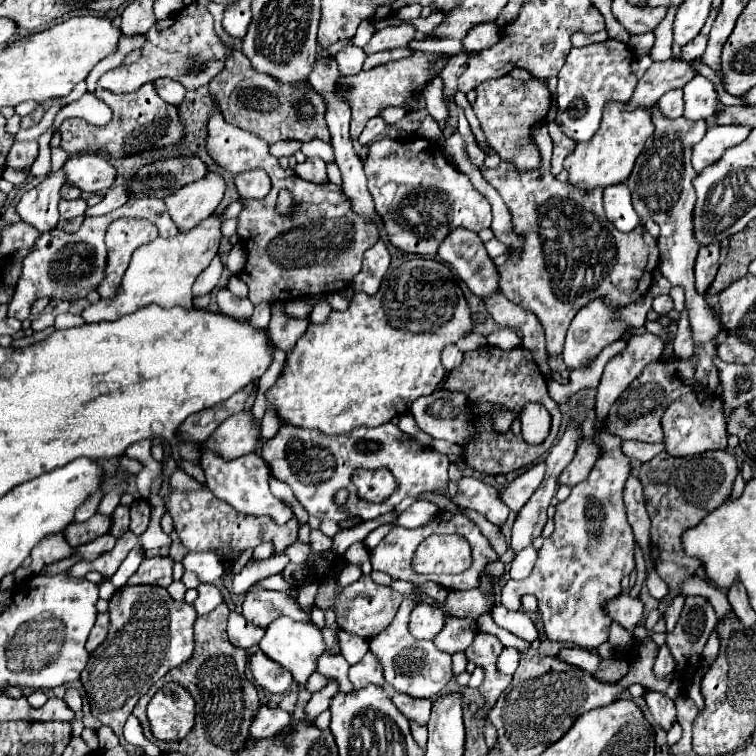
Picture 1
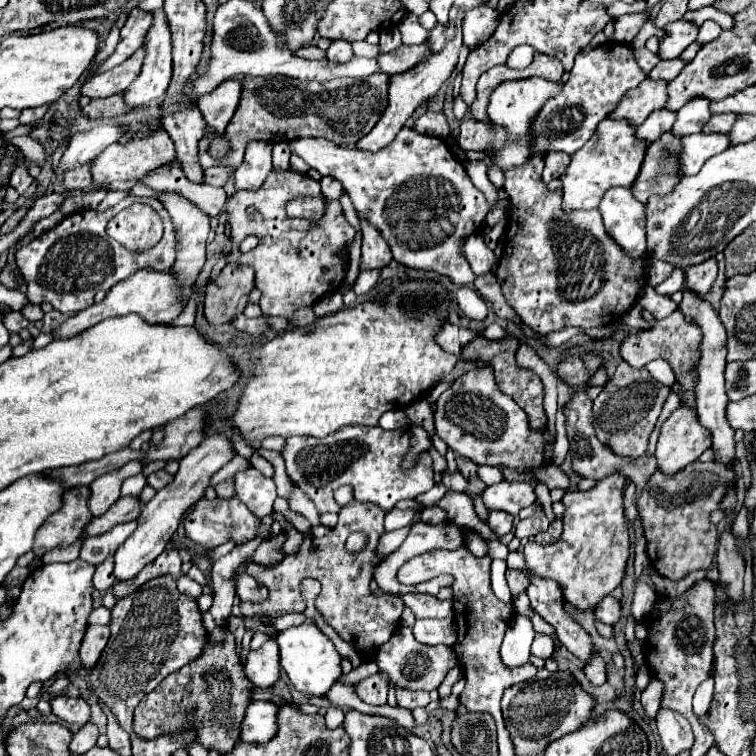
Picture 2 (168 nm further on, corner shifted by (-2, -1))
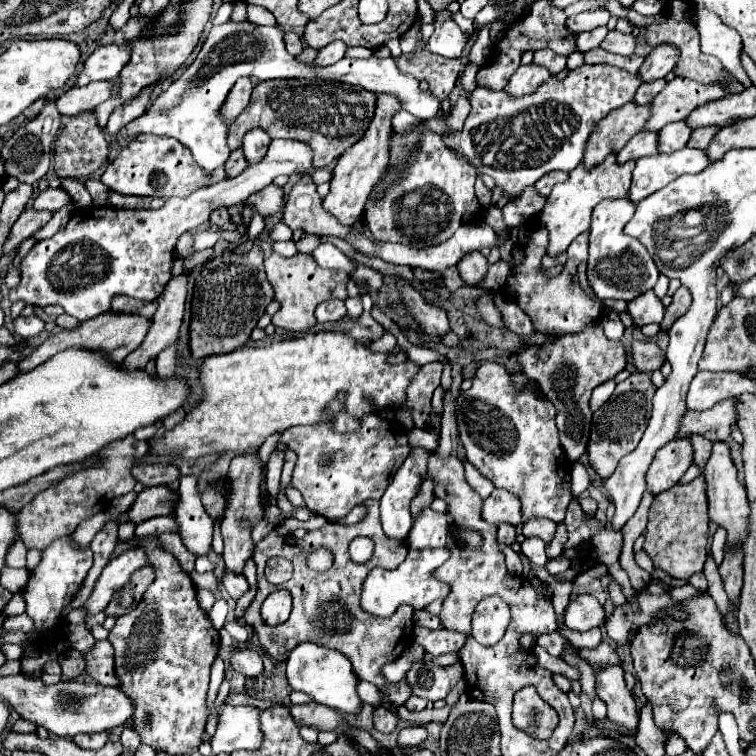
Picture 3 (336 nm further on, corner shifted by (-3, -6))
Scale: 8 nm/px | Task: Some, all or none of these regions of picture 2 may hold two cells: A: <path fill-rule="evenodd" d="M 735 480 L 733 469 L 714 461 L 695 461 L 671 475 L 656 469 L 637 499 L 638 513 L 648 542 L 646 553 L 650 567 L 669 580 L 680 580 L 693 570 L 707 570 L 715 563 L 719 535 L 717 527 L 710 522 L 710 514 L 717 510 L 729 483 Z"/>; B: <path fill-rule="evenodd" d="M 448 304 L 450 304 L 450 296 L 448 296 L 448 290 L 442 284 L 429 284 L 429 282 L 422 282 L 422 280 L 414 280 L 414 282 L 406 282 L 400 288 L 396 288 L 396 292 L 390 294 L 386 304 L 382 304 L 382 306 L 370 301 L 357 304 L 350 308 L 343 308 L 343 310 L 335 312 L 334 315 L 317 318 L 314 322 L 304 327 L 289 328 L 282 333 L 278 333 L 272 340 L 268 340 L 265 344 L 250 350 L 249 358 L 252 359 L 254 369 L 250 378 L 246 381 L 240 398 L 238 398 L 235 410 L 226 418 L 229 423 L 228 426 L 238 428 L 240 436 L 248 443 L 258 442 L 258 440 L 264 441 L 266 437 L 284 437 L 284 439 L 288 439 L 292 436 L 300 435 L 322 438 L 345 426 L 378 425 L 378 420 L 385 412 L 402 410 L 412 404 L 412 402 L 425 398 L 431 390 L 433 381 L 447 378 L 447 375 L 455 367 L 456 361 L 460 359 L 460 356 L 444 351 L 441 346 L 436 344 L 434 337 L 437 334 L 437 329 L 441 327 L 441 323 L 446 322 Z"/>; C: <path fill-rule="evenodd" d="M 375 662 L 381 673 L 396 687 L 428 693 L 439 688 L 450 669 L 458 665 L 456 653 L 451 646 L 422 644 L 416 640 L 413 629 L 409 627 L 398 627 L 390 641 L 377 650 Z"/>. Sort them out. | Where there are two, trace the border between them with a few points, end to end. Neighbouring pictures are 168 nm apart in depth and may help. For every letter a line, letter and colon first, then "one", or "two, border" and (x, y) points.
A: one
B: one
C: one

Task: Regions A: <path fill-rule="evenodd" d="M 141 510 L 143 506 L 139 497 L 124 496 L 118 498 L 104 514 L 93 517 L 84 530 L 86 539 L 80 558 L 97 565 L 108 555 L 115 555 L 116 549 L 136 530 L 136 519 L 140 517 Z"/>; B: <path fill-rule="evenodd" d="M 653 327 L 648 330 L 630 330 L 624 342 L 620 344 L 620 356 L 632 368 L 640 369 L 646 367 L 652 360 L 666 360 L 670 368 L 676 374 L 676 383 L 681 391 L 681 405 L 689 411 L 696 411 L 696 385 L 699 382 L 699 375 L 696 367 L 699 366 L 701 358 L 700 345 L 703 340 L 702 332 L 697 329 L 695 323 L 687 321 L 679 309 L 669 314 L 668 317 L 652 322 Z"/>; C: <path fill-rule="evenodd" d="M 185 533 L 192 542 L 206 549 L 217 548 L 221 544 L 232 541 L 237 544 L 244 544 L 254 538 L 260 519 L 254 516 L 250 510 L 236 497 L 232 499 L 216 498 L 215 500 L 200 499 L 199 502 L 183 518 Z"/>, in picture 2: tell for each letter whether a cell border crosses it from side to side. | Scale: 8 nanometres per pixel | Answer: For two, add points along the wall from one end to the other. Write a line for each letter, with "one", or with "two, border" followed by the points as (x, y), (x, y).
A: two, border (135, 521), (131, 520), (116, 524), (98, 536), (86, 537)
B: one
C: one

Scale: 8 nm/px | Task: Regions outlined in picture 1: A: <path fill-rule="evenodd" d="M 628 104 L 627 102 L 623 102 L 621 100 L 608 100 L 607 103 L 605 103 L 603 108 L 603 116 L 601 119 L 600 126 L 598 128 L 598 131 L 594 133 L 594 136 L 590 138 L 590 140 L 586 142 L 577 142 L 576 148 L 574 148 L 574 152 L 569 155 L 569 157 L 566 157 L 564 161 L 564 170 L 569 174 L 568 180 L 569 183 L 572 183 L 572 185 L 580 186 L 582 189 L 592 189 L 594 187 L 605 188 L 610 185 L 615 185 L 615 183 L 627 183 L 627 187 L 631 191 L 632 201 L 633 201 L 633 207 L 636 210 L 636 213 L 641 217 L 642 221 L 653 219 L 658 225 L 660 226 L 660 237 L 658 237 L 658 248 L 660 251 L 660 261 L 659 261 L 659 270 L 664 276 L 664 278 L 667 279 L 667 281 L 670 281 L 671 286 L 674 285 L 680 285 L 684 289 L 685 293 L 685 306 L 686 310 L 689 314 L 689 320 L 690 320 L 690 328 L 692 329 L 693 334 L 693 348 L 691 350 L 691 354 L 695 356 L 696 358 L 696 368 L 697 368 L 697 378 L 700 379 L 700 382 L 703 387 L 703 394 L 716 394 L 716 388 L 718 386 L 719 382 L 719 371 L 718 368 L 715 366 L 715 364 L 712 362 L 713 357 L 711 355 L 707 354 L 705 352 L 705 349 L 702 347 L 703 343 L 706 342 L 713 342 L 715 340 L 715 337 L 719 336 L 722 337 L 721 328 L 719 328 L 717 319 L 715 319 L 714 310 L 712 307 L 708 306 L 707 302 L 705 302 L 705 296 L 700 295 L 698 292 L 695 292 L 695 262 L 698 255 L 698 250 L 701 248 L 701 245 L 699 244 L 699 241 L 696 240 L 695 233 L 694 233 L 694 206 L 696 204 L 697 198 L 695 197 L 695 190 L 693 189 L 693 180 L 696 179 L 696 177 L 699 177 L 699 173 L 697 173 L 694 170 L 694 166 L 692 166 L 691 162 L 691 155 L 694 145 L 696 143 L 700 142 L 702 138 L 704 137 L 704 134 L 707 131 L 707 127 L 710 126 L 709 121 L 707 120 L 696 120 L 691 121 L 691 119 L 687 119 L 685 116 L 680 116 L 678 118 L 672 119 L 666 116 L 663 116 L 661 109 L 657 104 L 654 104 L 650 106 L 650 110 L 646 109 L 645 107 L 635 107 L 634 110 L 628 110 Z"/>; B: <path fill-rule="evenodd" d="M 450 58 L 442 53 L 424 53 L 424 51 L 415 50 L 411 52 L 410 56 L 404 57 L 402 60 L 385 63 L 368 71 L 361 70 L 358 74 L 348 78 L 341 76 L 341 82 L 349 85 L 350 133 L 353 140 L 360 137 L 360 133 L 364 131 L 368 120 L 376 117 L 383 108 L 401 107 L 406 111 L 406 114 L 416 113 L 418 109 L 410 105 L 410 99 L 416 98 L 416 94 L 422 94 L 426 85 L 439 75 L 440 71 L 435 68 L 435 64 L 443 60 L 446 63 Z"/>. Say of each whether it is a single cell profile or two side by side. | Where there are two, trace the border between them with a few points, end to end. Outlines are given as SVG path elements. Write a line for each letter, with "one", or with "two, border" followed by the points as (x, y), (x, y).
A: two, border (650, 110), (653, 132), (643, 144), (626, 181)
B: one

